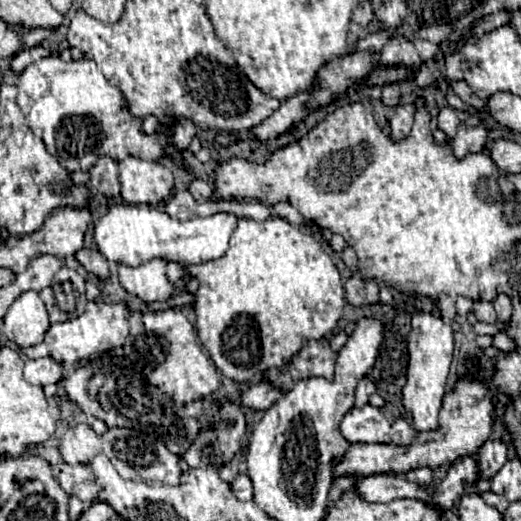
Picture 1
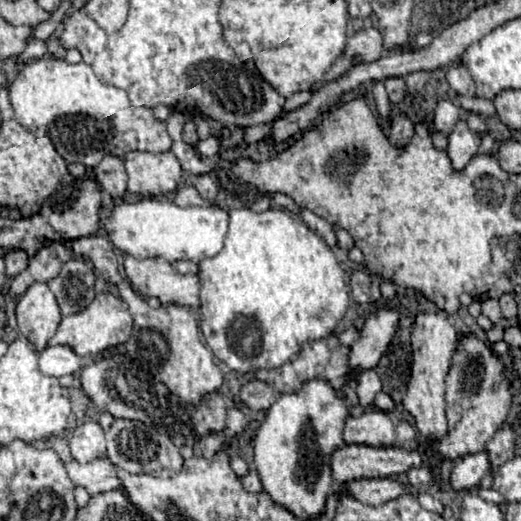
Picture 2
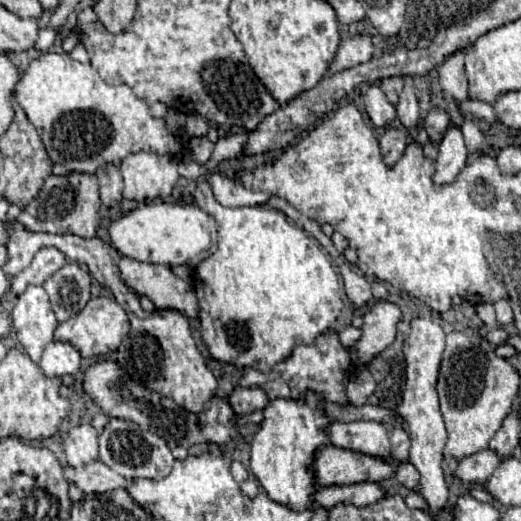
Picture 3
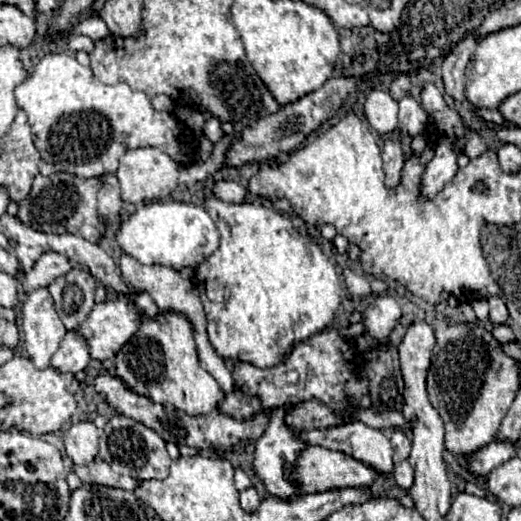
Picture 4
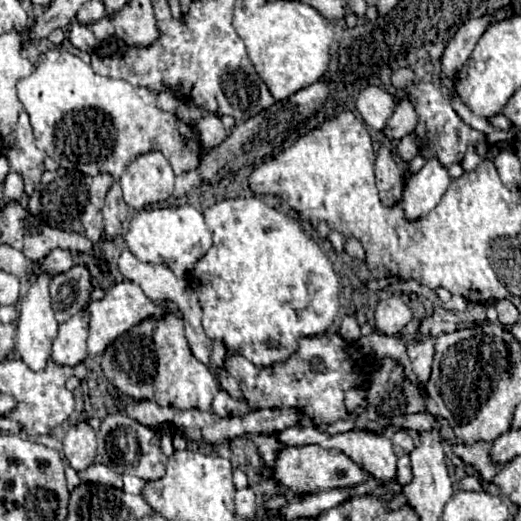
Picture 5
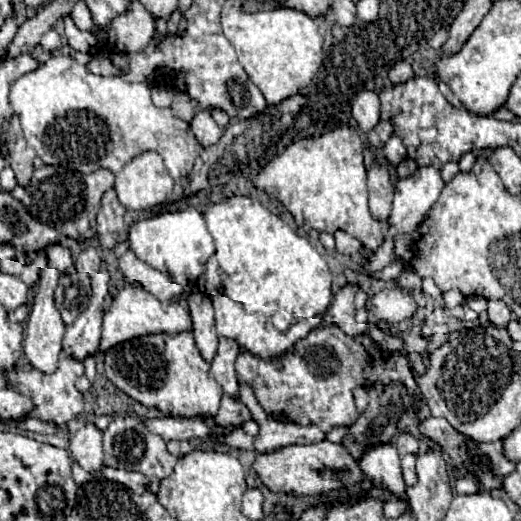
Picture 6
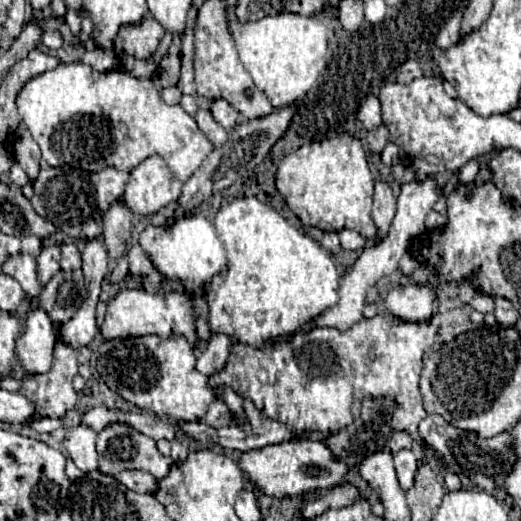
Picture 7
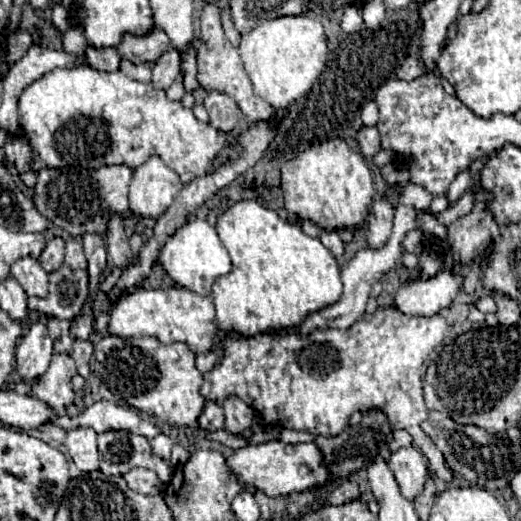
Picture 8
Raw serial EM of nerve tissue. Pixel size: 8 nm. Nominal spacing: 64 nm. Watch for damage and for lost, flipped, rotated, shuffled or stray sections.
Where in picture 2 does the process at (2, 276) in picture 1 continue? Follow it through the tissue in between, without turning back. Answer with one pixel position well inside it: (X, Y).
(16, 262)

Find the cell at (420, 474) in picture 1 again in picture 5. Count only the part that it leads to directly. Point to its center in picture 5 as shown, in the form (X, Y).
(405, 477)

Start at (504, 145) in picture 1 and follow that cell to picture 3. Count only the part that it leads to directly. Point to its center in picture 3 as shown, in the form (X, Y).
(511, 160)

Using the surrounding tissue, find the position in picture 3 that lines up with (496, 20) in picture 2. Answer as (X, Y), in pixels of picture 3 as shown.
(491, 23)

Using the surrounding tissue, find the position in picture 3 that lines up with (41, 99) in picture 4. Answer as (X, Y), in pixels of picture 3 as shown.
(41, 96)

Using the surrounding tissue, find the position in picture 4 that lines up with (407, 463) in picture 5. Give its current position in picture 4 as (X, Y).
(405, 465)

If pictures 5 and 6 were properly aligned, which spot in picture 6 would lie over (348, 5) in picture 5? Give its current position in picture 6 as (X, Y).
(343, 5)

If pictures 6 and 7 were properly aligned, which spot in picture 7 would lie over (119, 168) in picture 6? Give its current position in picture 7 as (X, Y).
(125, 169)

